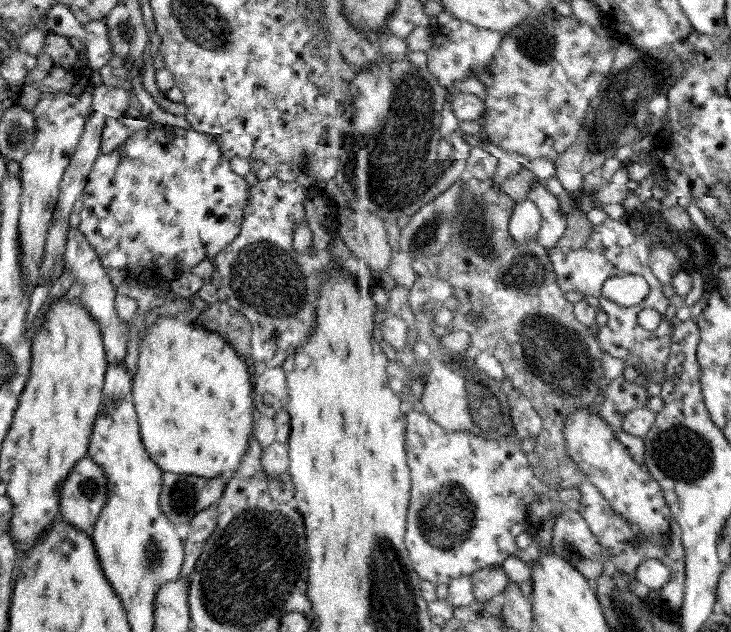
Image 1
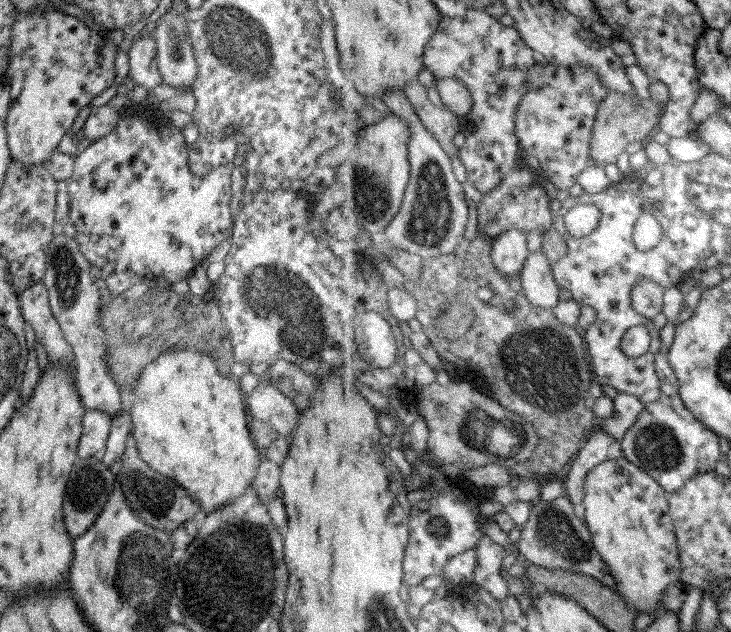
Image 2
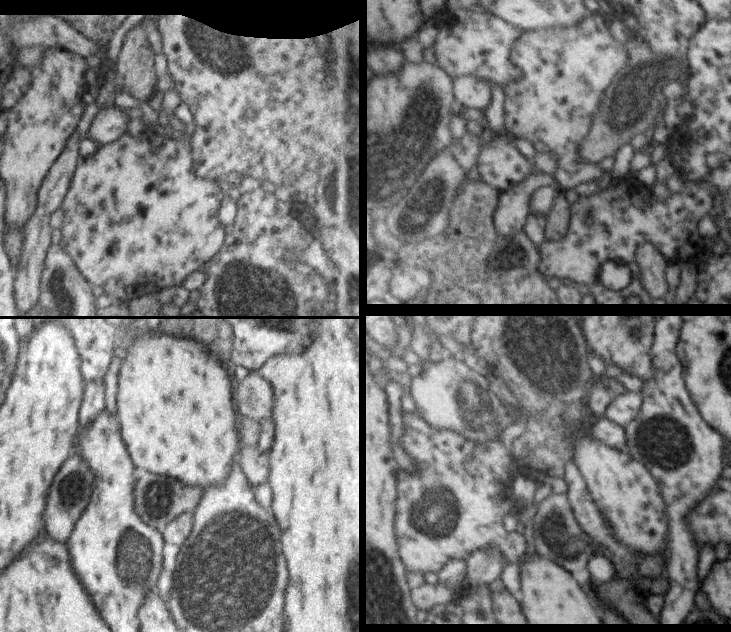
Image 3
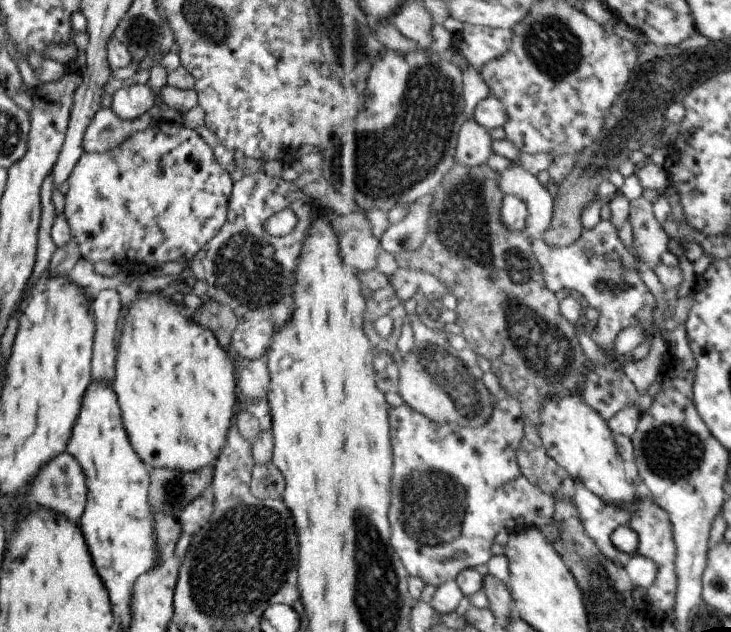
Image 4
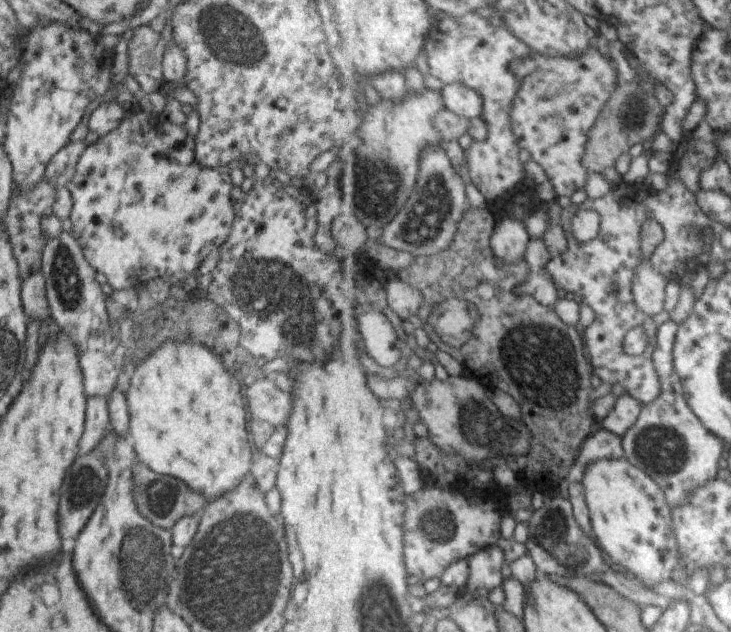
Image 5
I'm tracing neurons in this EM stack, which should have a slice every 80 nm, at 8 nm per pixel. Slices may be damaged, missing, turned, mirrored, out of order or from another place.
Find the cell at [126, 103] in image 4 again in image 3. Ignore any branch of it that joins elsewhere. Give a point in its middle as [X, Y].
[110, 122]

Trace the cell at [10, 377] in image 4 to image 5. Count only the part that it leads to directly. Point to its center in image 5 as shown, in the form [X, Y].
[36, 440]

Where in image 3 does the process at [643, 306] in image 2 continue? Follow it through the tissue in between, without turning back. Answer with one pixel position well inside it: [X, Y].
[654, 264]

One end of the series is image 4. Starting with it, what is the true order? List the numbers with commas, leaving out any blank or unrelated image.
4, 1, 3, 5, 2

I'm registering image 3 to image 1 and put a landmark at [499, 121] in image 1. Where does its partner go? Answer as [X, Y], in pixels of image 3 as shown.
[514, 111]

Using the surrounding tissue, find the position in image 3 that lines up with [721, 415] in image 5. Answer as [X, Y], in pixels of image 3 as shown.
[721, 407]

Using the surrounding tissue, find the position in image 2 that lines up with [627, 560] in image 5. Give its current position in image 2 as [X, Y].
[627, 560]

